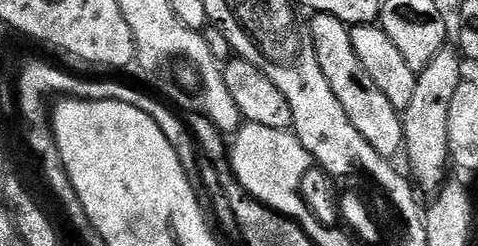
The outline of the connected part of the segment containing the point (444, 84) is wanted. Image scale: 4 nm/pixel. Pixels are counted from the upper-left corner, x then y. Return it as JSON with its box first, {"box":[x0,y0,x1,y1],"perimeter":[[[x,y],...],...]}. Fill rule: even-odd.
{"box":[402,48,462,191],"perimeter":[[[455,48],[440,49],[429,65],[419,70],[414,87],[414,99],[410,99],[410,107],[402,113],[404,144],[408,161],[412,164],[410,177],[419,188],[421,185],[424,189],[436,191],[445,184],[444,168],[448,165],[448,157],[450,161],[448,116],[451,100],[454,99],[455,92],[462,82],[459,60],[461,61],[461,58]]]}

